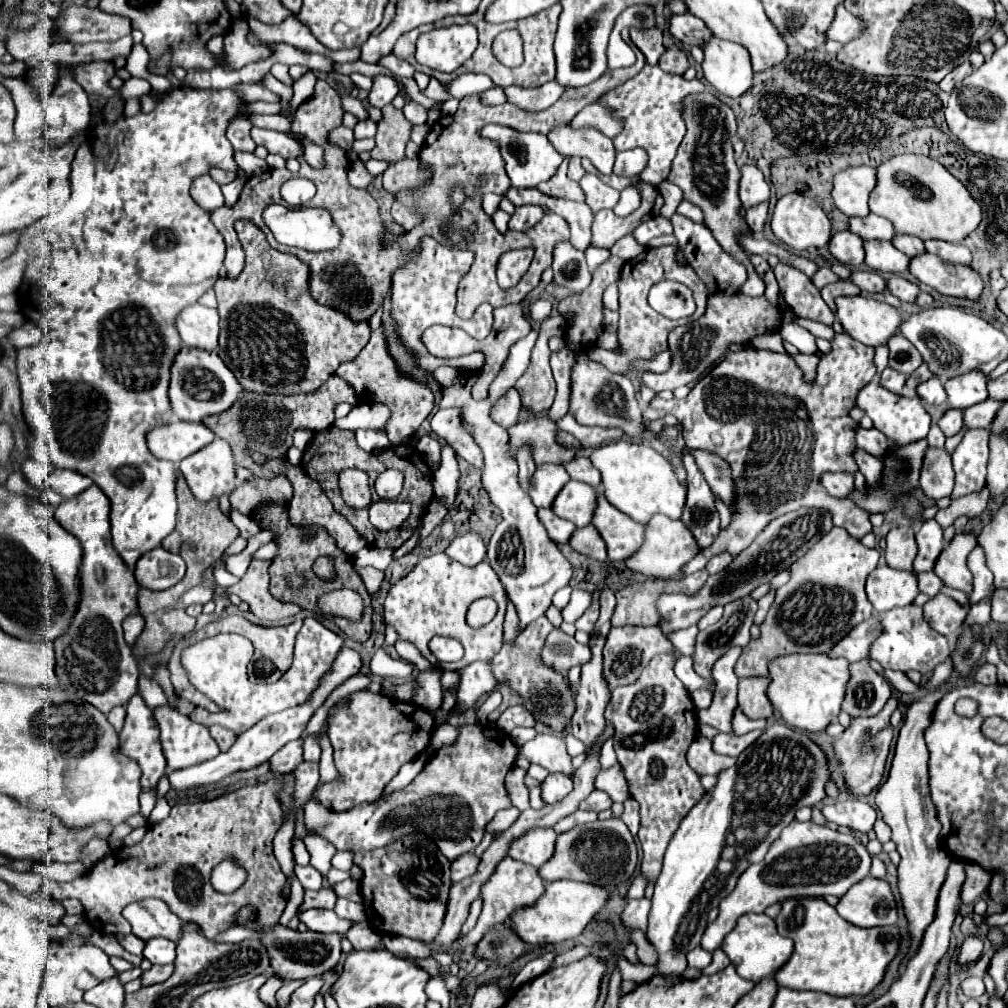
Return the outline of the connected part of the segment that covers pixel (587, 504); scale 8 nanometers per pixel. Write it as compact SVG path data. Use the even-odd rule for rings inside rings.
M569 480L565 490L557 496L557 502L553 502L553 512L565 520L571 520L577 528L589 526L597 508L597 496L597 488L585 482Z

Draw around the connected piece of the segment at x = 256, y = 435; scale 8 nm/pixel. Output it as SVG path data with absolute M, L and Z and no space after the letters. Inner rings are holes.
M339 376L329 378L325 386L317 388L311 394L301 394L301 396L281 396L281 394L257 394L257 392L245 392L237 404L229 408L229 412L205 418L203 424L219 438L227 440L237 464L249 468L255 472L259 478L273 478L277 472L281 474L281 464L287 462L287 450L293 446L293 432L301 426L307 426L311 430L325 430L335 422L335 406L347 402L355 406L359 402L357 394L351 390L351 386L341 380ZM249 452L263 452L269 458L269 464L257 468Z

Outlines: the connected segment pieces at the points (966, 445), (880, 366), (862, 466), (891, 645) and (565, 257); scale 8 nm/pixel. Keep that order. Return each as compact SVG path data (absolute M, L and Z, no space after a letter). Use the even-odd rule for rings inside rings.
M967 430L953 452L955 488L951 498L979 492L987 484L989 430Z
M881 345L875 348L874 363L878 371L883 371L888 365L889 349L887 345Z
M857 448L853 452L853 458L859 466L859 472L867 478L867 482L877 482L877 478L881 476L881 460L861 448Z
M909 604L905 608L893 608L885 614L879 614L879 618L883 624L883 632L877 638L877 642L873 642L873 650L869 656L877 660L883 668L901 672L917 670L921 674L929 674L937 664L945 662L947 656L951 654L949 640L929 628L929 624L923 620L923 610L919 606Z
M569 240L557 242L553 250L553 280L557 286L567 286L571 292L581 292L591 282L591 272L587 270L585 256L581 250L573 248Z

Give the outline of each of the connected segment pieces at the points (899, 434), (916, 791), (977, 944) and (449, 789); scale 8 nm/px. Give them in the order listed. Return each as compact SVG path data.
M871 380L867 386L863 386L855 398L857 408L865 410L865 414L873 420L873 426L877 430L881 430L889 440L897 442L897 444L909 444L915 440L921 440L927 436L929 426L931 426L931 416L927 414L927 410L923 408L919 398L905 398L899 394L893 394L885 388L881 388L881 384L877 380Z
M945 688L935 692L927 692L923 698L915 700L907 712L905 724L901 726L893 764L887 776L887 782L877 790L875 804L883 812L883 820L891 826L891 840L897 844L897 852L901 854L899 862L899 892L901 902L905 906L905 916L909 920L909 932L913 936L911 950L917 950L923 938L925 926L933 920L937 894L945 880L947 866L951 862L951 854L945 852L941 844L941 822L937 820L937 810L929 800L929 772L927 760L929 750L923 740L925 726L929 724L929 714L933 712L933 702L947 694Z
M973 936L973 942L963 942L961 944L959 954L955 956L955 964L957 966L967 966L967 964L979 960L981 952L983 952L983 940L977 938L977 936Z
M465 724L465 726L461 726L461 734L459 734L457 744L445 746L439 752L435 752L433 758L425 764L425 768L417 774L417 778L407 788L403 788L391 796L381 796L373 804L355 806L347 812L325 810L323 806L317 806L315 798L311 798L311 802L305 806L305 828L307 828L307 832L311 830L317 836L329 840L337 850L349 850L349 852L375 850L375 848L387 846L389 842L413 832L415 828L419 828L419 830L425 830L425 834L429 834L437 842L441 852L453 862L455 858L475 850L475 846L481 842L481 838L485 834L487 824L493 820L493 816L499 810L511 808L511 798L509 798L507 788L505 788L505 776L515 766L517 756L527 756L527 760L531 764L545 766L549 772L563 772L567 776L573 772L571 756L567 754L565 740L555 736L555 734L537 734L525 746L517 746L511 740L511 736L499 728L489 728L489 726L481 726L481 724L473 724L473 726Z

